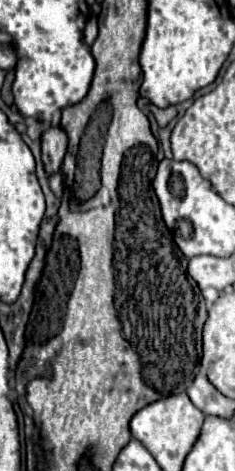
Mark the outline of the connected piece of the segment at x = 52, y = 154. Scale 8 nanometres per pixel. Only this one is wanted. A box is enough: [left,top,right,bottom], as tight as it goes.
[42,125,68,175]

